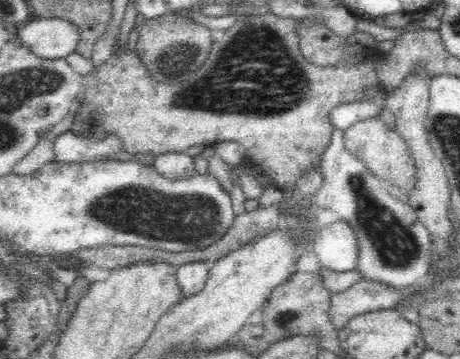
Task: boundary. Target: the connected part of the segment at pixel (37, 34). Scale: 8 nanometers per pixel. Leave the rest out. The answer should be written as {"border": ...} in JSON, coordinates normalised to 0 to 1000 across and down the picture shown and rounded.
{"border":[[[70,47],[59,64],[41,70],[37,103],[80,156],[93,164],[120,164],[141,159],[163,145],[165,125],[174,106],[174,81],[161,64],[126,47]]]}

